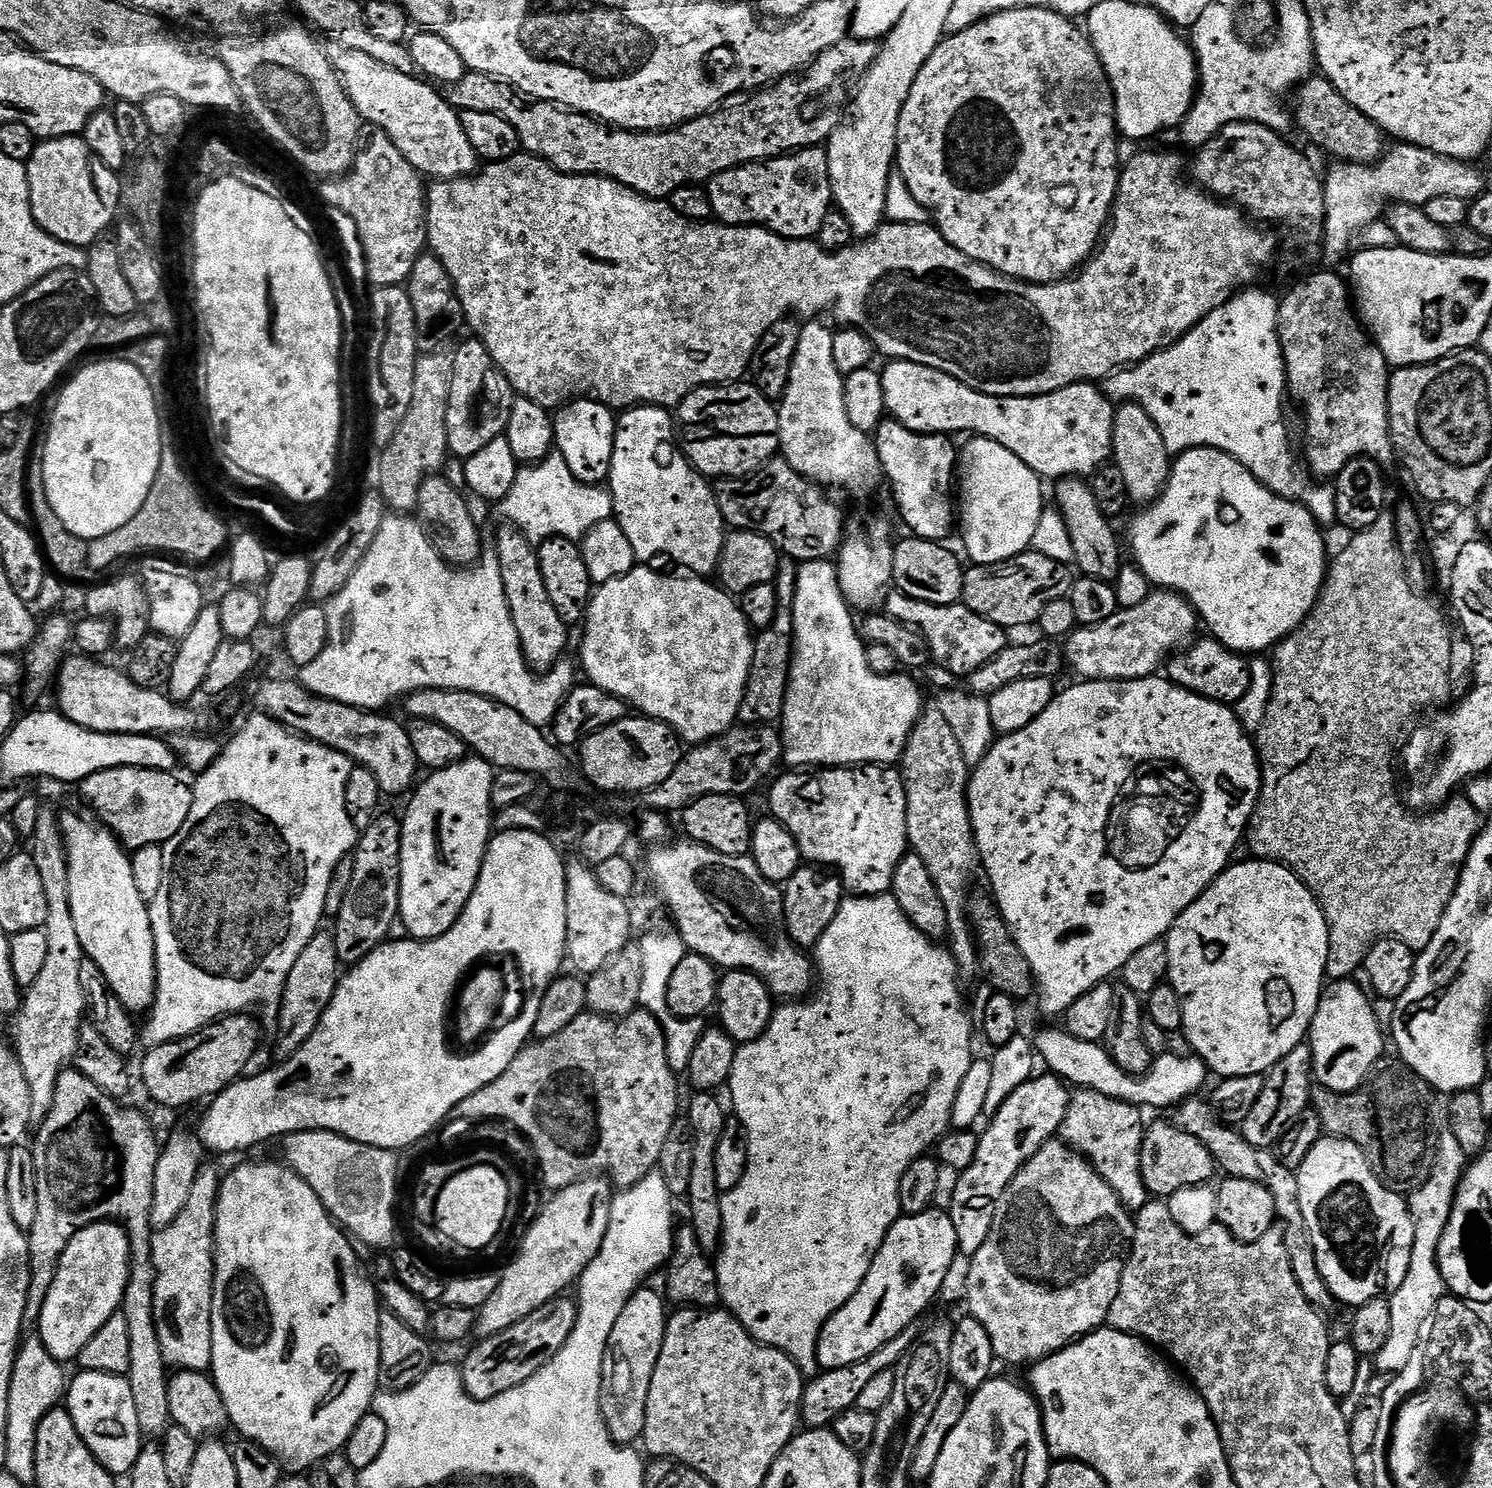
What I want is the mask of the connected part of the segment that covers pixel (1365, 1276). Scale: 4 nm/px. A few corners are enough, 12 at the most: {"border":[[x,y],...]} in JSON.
{"border":[[1325,1135],[1296,1172],[1318,1270],[1339,1303],[1396,1292],[1407,1199]]}

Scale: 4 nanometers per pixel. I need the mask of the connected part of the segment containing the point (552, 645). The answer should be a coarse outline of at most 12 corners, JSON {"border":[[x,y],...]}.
{"border":[[516,526],[494,551],[518,642],[533,672],[565,659],[569,625],[537,545]]}

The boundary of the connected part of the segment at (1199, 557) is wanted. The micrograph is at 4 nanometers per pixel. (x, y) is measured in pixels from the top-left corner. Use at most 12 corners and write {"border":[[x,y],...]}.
{"border":[[1230,454],[1132,520],[1148,583],[1241,654],[1319,604],[1322,526]]}

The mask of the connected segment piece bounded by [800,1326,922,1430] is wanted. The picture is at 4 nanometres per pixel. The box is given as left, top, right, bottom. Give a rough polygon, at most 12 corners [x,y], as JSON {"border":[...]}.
{"border":[[907,1328],[868,1360],[805,1383],[803,1427],[828,1428],[856,1407],[882,1370],[895,1369],[922,1335]]}

